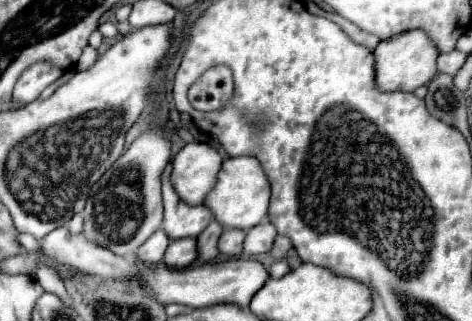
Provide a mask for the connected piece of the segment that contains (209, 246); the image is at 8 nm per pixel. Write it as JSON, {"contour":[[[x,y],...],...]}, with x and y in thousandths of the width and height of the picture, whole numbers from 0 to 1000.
{"contour":[[[445,688],[445,701],[419,732],[419,813],[453,813],[462,794],[458,757],[470,726],[470,707],[458,688]]]}

